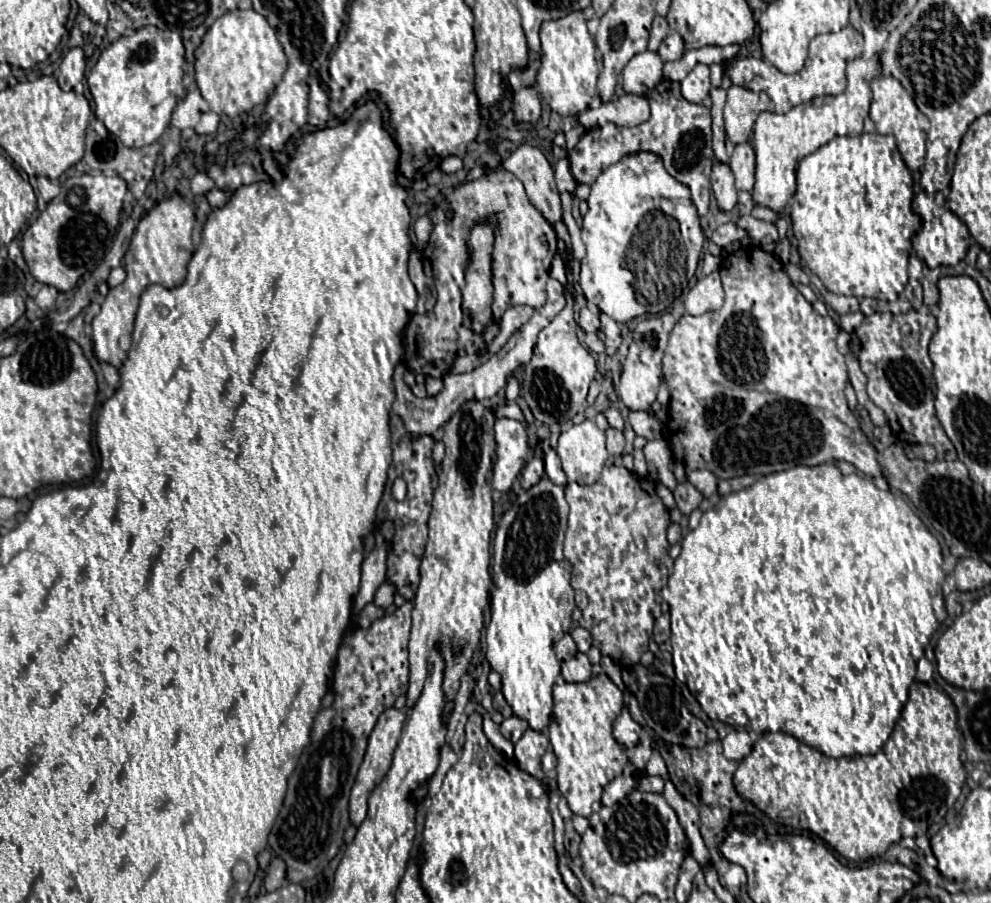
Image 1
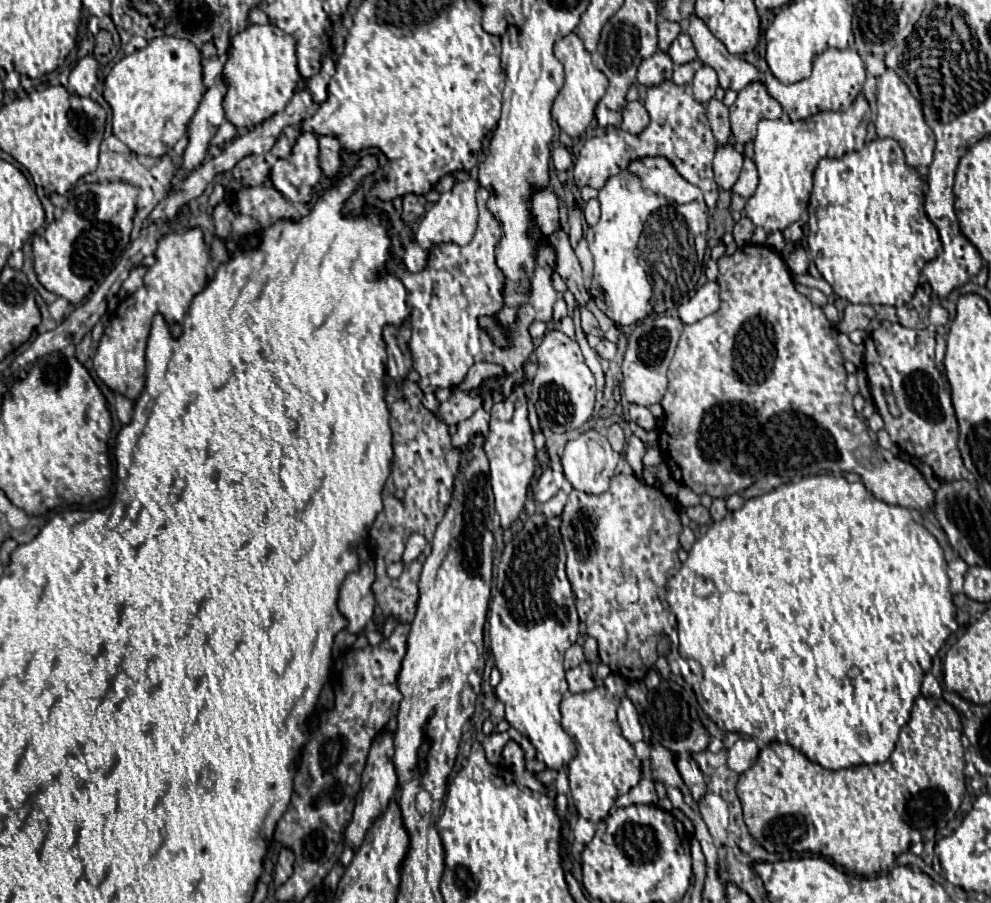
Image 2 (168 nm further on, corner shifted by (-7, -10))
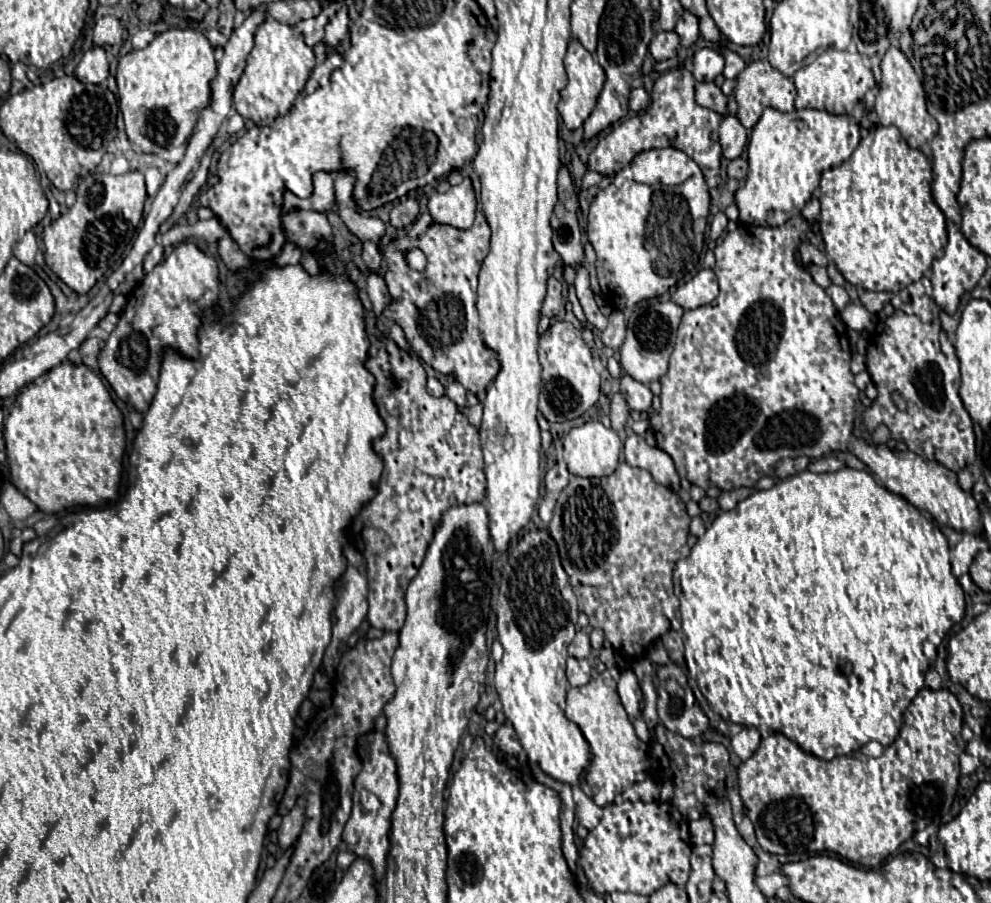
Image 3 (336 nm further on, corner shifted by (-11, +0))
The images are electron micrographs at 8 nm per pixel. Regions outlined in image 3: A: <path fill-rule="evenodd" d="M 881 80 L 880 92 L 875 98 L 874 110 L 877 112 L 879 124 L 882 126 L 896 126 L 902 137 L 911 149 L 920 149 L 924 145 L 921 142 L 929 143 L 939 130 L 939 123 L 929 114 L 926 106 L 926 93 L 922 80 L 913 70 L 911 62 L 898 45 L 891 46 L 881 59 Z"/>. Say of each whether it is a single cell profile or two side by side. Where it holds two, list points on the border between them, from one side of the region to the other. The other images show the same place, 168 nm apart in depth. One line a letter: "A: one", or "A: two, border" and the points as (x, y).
A: one

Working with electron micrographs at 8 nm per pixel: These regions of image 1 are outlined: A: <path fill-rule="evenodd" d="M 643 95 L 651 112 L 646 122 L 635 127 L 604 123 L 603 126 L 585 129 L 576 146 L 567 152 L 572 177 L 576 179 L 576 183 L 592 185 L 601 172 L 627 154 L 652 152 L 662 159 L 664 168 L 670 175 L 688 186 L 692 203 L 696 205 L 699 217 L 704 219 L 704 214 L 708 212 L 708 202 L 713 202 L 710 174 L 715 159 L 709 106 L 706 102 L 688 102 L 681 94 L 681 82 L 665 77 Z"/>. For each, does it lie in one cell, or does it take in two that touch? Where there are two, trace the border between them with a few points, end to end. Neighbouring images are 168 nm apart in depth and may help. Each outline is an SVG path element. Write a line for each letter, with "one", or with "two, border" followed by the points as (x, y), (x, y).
A: one

